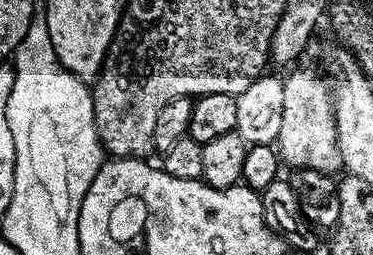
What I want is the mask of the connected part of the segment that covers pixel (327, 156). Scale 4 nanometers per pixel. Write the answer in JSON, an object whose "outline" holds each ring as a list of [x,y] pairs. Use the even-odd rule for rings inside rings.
{"outline":[[[292,69],[291,75],[286,75],[283,87],[285,88],[285,113],[281,120],[281,132],[277,149],[280,159],[287,162],[291,168],[316,170],[319,173],[334,175],[342,167],[343,160],[337,144],[337,128],[335,127],[335,102],[332,91],[311,70]]]}

